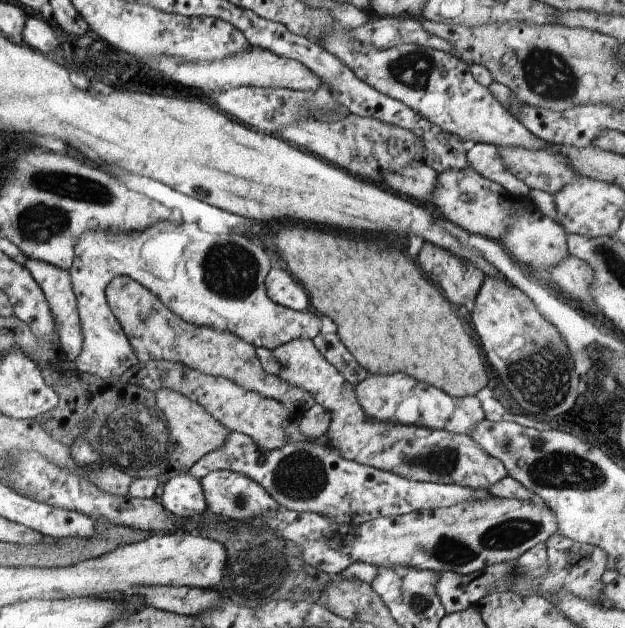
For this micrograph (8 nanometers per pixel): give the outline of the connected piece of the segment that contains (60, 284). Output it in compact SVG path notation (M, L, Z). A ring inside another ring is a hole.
M29 258L24 266L30 271L32 278L42 289L44 299L46 299L46 303L50 307L50 313L54 317L54 325L56 325L57 335L61 342L62 357L75 362L82 353L84 337L82 336L82 325L78 314L76 297L72 289L72 281L70 281L70 273L68 273L68 270L52 267L52 265L44 263L44 261Z

